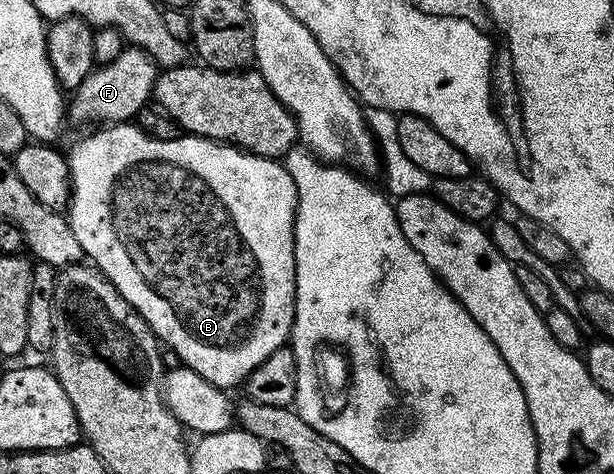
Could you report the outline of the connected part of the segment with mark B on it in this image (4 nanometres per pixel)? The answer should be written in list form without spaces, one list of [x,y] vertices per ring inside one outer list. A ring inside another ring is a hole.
[[[116,123],[106,127],[96,128],[88,137],[83,137],[75,146],[72,147],[71,153],[66,154],[67,166],[71,168],[71,200],[69,202],[69,220],[71,222],[71,230],[73,235],[77,235],[77,243],[81,243],[84,258],[89,259],[90,264],[94,265],[103,276],[108,277],[113,283],[113,287],[123,298],[131,304],[133,308],[139,312],[145,319],[145,323],[155,333],[156,338],[164,346],[167,345],[180,357],[182,364],[186,368],[197,371],[197,375],[201,375],[201,379],[205,379],[209,383],[213,383],[224,391],[231,391],[234,385],[242,386],[246,382],[247,376],[256,369],[261,363],[265,363],[265,359],[269,359],[269,355],[273,355],[273,351],[284,348],[288,344],[291,328],[295,322],[295,212],[297,211],[297,187],[295,181],[289,175],[286,164],[280,163],[273,157],[258,157],[255,153],[248,153],[241,149],[236,149],[233,145],[228,145],[221,141],[210,141],[208,137],[192,137],[190,135],[180,135],[172,141],[162,141],[161,139],[153,139],[148,133],[143,132],[135,123]]]

